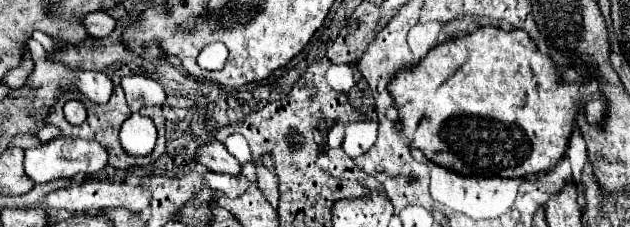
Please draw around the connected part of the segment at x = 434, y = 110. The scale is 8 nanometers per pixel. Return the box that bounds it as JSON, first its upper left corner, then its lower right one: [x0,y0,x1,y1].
[388,27,606,179]

